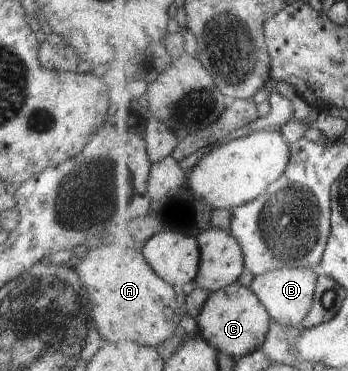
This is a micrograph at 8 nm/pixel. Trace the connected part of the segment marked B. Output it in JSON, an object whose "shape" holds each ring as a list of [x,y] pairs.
{"shape":[[[283,268],[271,270],[267,274],[256,275],[251,288],[262,299],[273,319],[283,326],[295,327],[304,324],[315,306],[315,295],[321,271],[314,268]]]}

